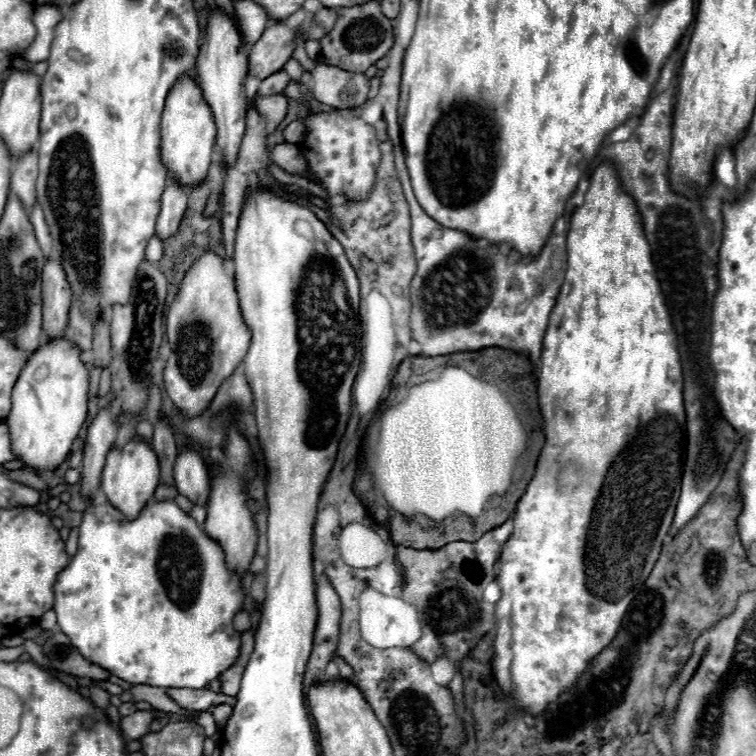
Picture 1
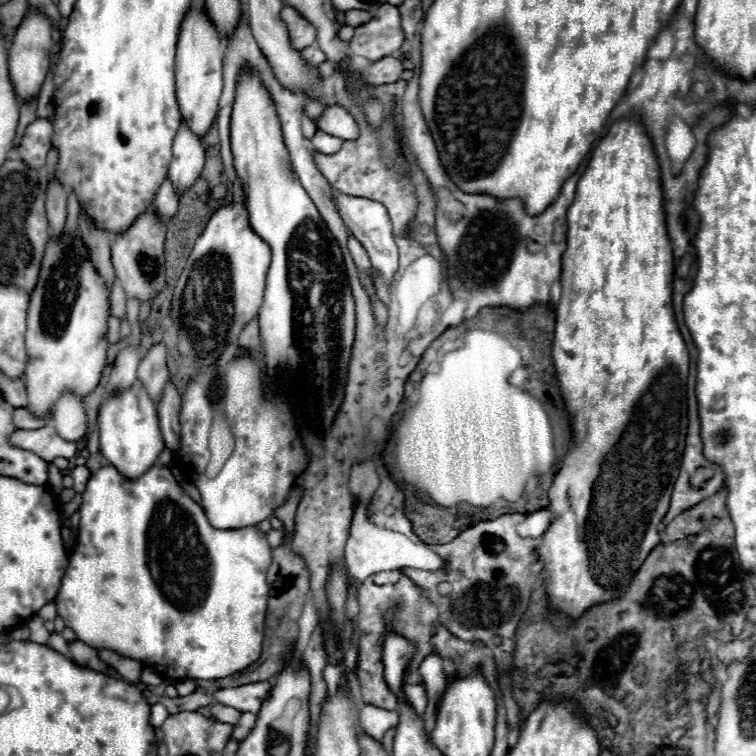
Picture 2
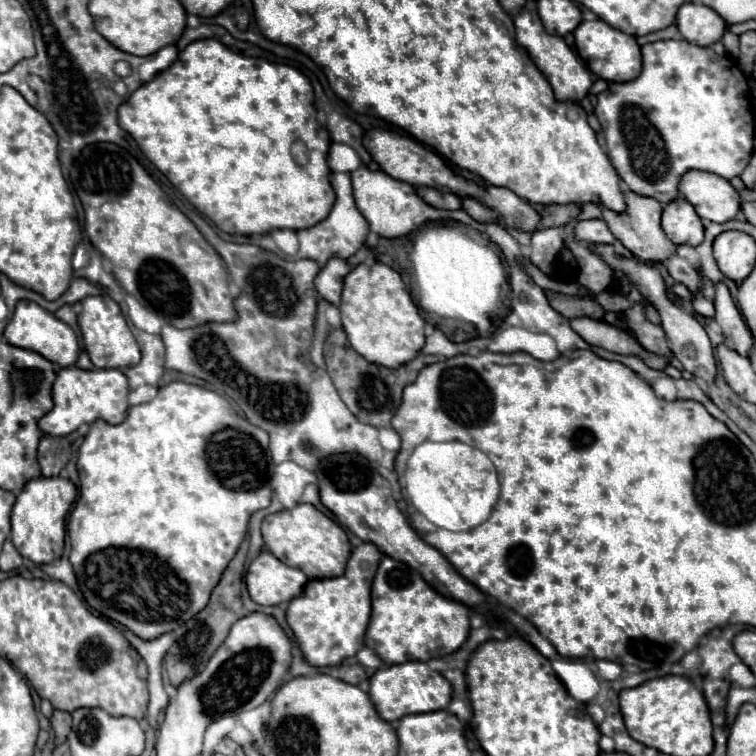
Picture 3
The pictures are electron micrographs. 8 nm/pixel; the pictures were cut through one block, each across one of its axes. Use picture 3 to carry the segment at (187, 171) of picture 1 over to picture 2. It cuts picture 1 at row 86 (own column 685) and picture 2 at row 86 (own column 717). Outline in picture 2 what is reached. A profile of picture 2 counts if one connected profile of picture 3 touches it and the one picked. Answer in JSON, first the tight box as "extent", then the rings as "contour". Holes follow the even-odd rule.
{"extent":[174,10,224,138],"contour":[[[190,10],[180,28],[174,74],[176,74],[176,100],[180,116],[188,124],[192,134],[198,138],[204,138],[210,126],[214,124],[222,92],[222,66],[224,66],[224,54],[212,22],[208,20],[204,10],[202,12]]]}

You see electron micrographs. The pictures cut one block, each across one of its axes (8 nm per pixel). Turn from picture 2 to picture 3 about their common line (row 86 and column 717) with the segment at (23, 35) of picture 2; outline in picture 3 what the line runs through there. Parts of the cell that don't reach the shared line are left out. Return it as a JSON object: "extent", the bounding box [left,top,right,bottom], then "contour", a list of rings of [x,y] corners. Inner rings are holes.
{"extent":[676,2,726,46],"contour":[[[686,2],[678,10],[676,26],[680,34],[696,46],[712,46],[726,30],[726,22],[708,6],[700,2]]]}

